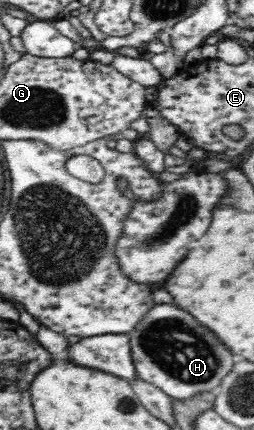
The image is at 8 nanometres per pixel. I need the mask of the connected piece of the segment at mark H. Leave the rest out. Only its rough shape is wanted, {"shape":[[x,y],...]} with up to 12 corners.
{"shape":[[179,305],[128,334],[139,379],[183,401],[216,392],[233,351]]}

